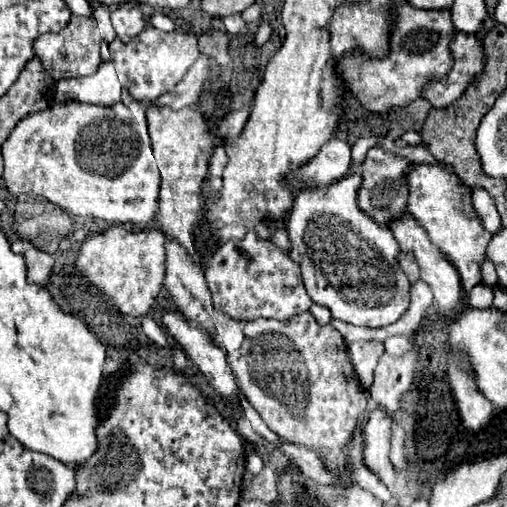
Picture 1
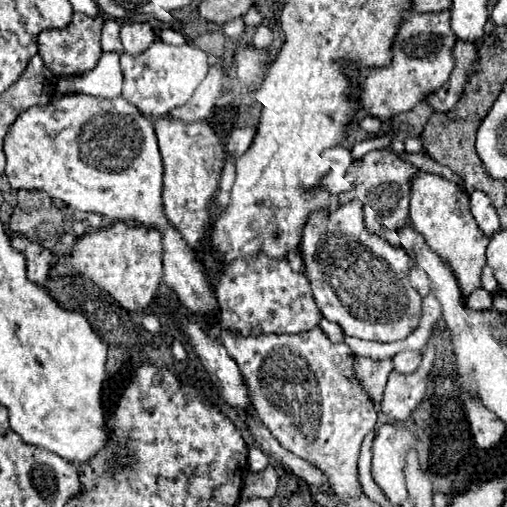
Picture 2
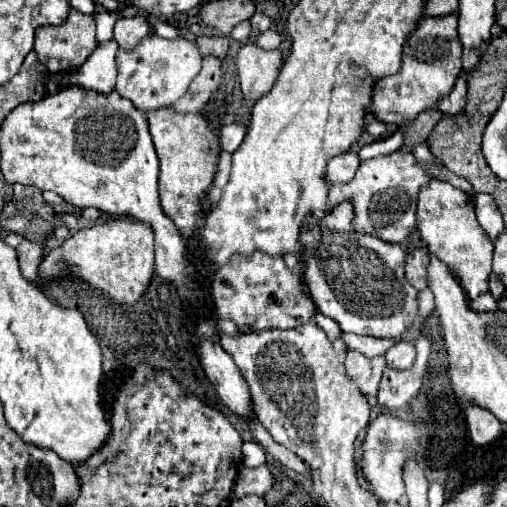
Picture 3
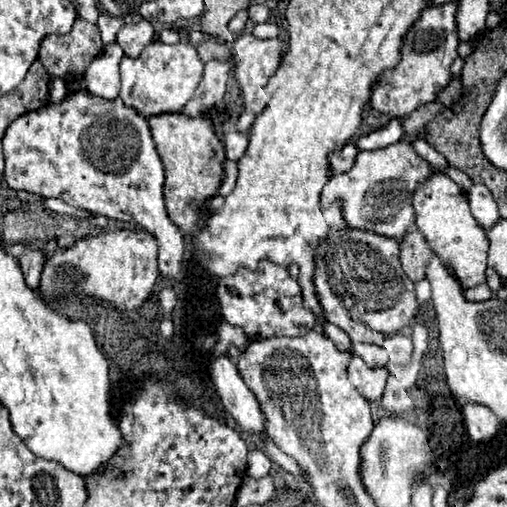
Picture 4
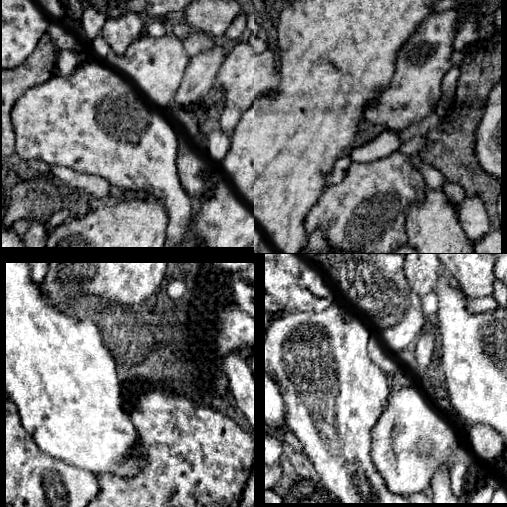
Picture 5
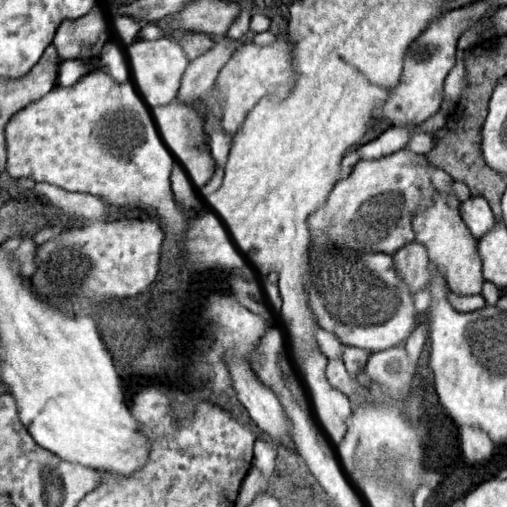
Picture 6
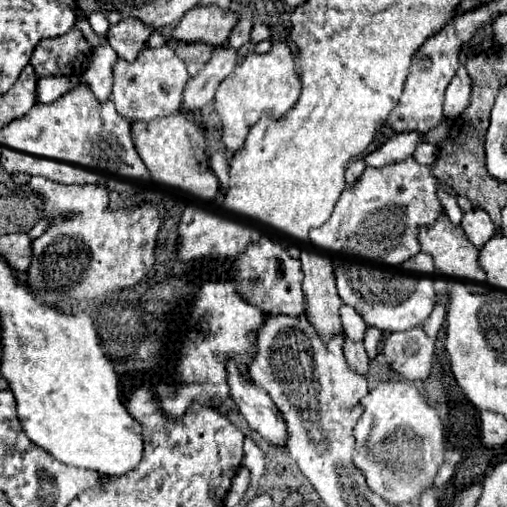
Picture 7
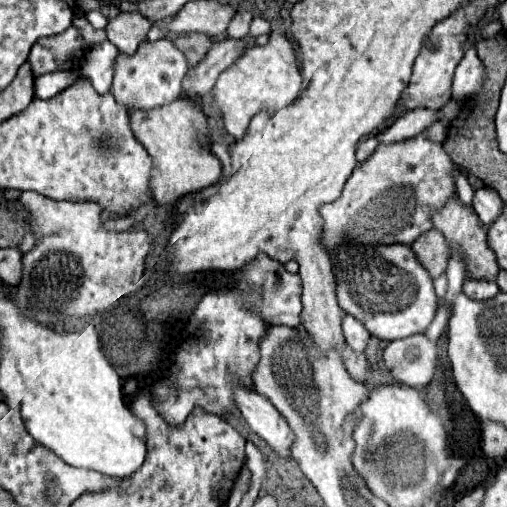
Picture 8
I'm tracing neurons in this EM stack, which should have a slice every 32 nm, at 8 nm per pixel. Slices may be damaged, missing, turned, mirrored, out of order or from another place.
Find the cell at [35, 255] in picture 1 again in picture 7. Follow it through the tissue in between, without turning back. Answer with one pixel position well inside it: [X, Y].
[15, 249]

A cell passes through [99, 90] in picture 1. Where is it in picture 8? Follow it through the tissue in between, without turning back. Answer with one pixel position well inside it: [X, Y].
[102, 63]

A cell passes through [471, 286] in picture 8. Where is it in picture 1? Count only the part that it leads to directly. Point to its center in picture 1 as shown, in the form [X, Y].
[482, 297]

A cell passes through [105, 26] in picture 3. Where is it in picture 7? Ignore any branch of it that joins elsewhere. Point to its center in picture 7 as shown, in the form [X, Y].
[100, 22]

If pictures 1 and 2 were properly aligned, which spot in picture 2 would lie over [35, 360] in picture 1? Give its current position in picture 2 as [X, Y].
[37, 355]

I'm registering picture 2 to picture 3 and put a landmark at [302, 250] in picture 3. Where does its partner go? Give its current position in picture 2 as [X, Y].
[308, 255]

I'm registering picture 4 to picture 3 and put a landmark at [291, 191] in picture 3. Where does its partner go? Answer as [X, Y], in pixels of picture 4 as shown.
[295, 199]

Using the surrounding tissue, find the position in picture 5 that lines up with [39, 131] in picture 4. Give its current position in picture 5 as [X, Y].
[50, 102]

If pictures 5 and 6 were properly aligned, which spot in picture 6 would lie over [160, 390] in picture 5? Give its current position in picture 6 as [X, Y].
[157, 383]

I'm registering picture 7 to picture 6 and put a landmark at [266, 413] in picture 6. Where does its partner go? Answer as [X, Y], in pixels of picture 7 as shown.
[257, 410]

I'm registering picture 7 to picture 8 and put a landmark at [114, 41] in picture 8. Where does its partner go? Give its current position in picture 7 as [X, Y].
[115, 46]

